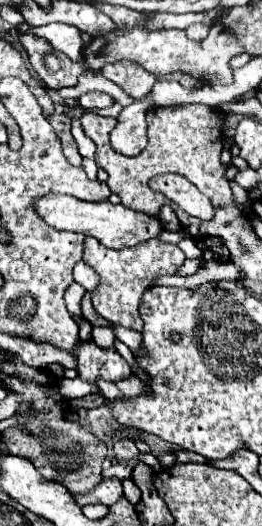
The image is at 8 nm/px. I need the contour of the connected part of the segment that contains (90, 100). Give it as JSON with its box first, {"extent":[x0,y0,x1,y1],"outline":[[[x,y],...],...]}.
{"extent":[80,91,115,109],"outline":[[[98,91],[84,93],[84,95],[80,97],[80,105],[82,105],[84,109],[103,109],[110,107],[114,103],[115,100],[110,95]]]}

